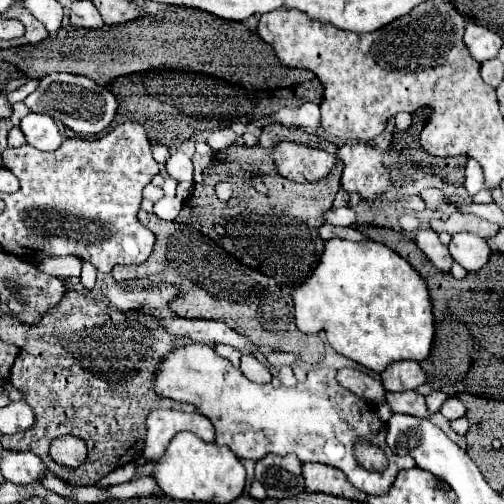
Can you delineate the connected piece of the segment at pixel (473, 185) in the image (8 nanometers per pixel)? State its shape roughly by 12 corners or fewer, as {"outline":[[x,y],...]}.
{"outline":[[474,158],[466,162],[470,196],[486,190],[482,166]]}

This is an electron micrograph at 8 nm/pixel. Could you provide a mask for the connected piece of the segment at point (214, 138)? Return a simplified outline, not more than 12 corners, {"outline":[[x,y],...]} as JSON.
{"outline":[[230,128],[210,132],[206,142],[212,150],[228,148],[236,142]]}

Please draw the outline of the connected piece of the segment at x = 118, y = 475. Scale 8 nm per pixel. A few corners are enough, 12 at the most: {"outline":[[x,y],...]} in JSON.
{"outline":[[121,466],[99,480],[96,487],[107,488],[129,482],[137,467]]}

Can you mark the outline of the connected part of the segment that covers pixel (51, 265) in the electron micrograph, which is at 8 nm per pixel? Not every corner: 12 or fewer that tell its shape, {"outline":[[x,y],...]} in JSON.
{"outline":[[52,256],[38,264],[50,276],[80,276],[74,256]]}

